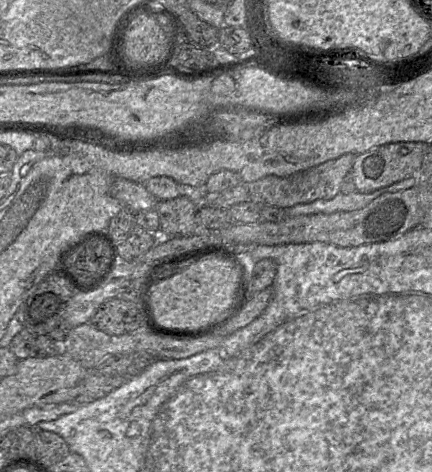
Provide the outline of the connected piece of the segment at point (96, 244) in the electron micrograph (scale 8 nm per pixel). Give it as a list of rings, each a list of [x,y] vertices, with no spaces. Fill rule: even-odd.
[[[90,237],[70,250],[64,257],[64,267],[82,285],[94,283],[106,270],[111,250],[102,238]]]

